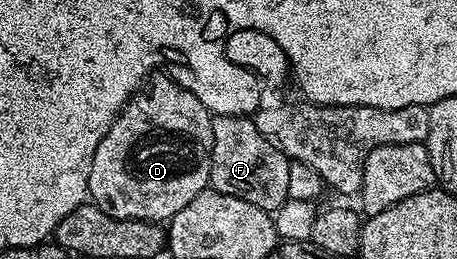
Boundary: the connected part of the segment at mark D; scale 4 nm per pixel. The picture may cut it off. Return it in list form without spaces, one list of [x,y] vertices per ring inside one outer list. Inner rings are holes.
[[[154,76],[148,82],[149,90],[147,85],[144,91],[130,97],[125,108],[113,120],[107,135],[103,135],[99,147],[95,147],[95,159],[91,159],[89,197],[92,204],[115,219],[165,223],[183,211],[183,207],[187,207],[195,195],[210,188],[214,114],[172,77],[160,76]]]

